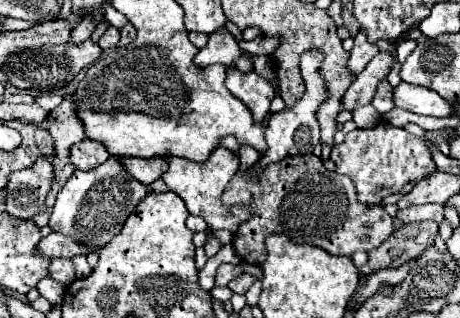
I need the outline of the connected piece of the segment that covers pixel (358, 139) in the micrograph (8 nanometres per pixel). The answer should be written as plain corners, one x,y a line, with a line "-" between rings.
378,123
370,129
354,129
346,135
342,145
332,147
330,159
334,161
338,173
348,175
354,181
358,201
368,205
380,205
384,197
400,193
406,183
416,183
436,171
436,165
424,141
410,135
402,127
388,123

